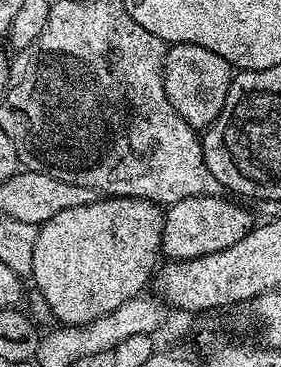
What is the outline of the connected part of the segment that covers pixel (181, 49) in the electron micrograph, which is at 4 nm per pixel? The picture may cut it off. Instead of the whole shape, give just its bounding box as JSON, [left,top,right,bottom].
[164,43,233,131]

